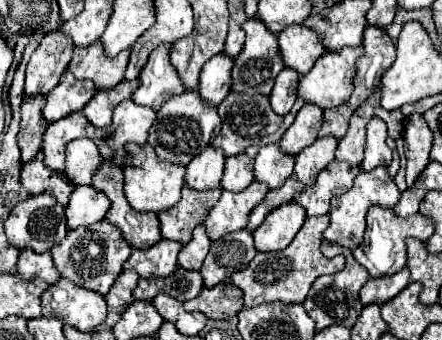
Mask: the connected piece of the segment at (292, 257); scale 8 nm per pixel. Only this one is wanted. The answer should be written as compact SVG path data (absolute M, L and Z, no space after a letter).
M313 216L307 218L303 228L297 232L293 242L279 252L257 252L257 256L249 262L247 268L241 272L235 272L231 276L231 282L243 290L245 306L259 306L265 302L275 302L281 300L283 304L293 304L293 302L305 302L307 292L311 284L321 276L321 274L335 274L343 270L345 258L335 256L335 258L325 258L321 254L321 242L323 242L323 230L329 224L329 216Z

